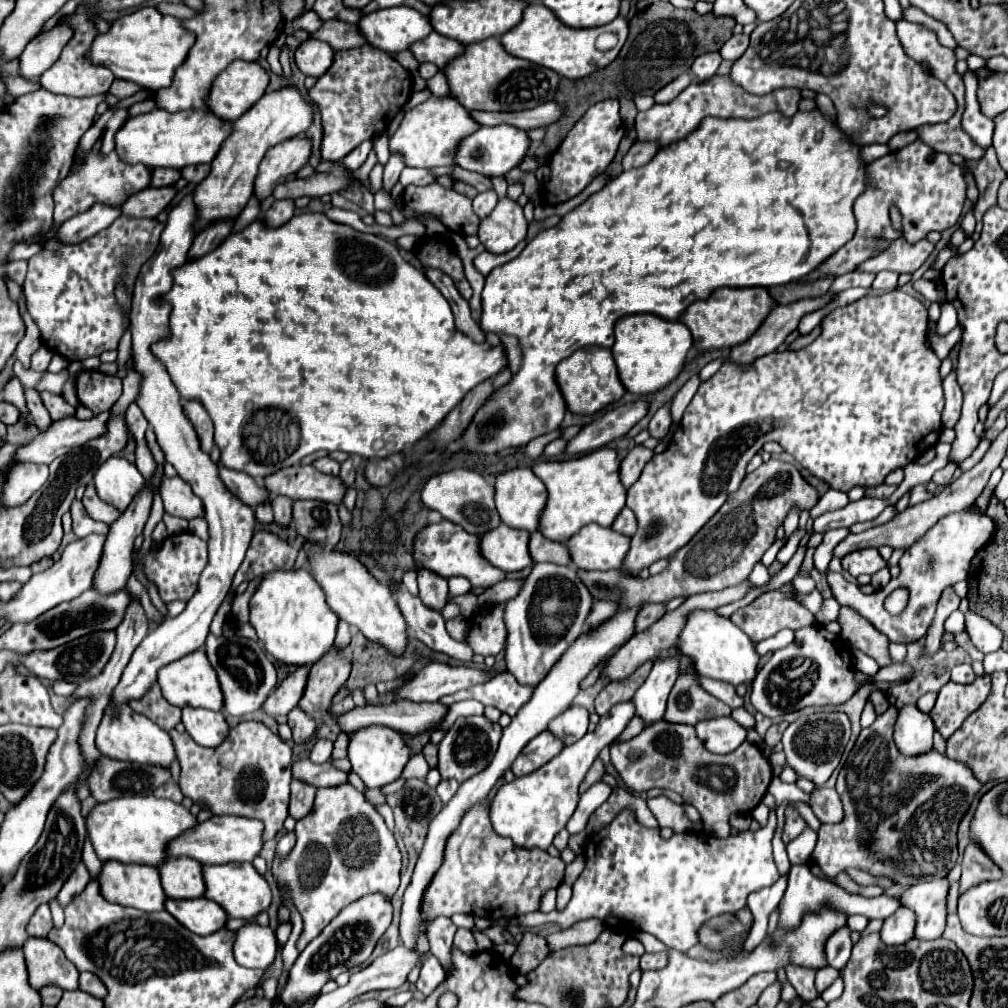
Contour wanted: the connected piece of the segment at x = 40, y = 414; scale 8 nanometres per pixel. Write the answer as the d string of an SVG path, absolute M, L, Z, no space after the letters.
M25 390L25 398L27 398L27 408L29 408L29 414L31 418L35 420L35 426L39 432L47 430L47 426L51 426L51 416L47 412L47 408L43 406L39 394L35 390Z

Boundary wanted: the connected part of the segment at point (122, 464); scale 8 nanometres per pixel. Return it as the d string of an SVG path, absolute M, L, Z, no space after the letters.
M113 456L111 460L103 462L93 476L93 486L99 498L121 512L131 504L133 496L143 488L143 484L145 478L137 466L121 456Z

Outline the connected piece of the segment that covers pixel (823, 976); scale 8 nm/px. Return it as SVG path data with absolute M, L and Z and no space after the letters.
M831 966L825 968L825 970L819 970L817 974L819 974L819 992L823 992L827 986L831 986L833 980L839 976L839 972L835 968L831 968Z

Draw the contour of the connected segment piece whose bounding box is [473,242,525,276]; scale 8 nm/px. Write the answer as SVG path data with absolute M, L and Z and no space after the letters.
M521 242L517 248L513 248L511 252L505 252L505 254L499 254L499 256L495 256L495 254L489 254L489 252L481 252L481 254L477 254L475 258L473 258L473 266L483 274L483 276L487 276L493 268L497 268L499 264L505 264L505 262L511 262L513 258L517 258L517 254L521 252L525 248L525 242Z

